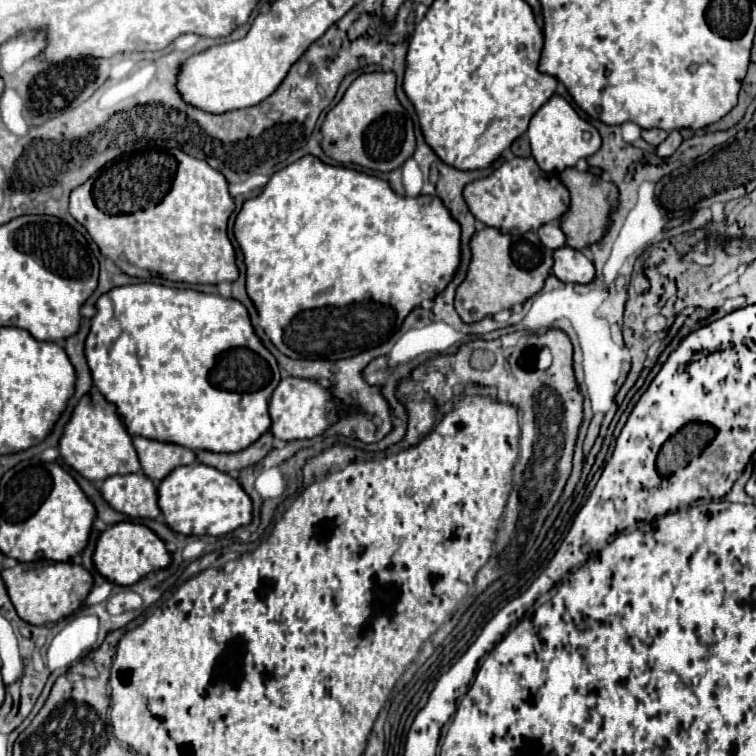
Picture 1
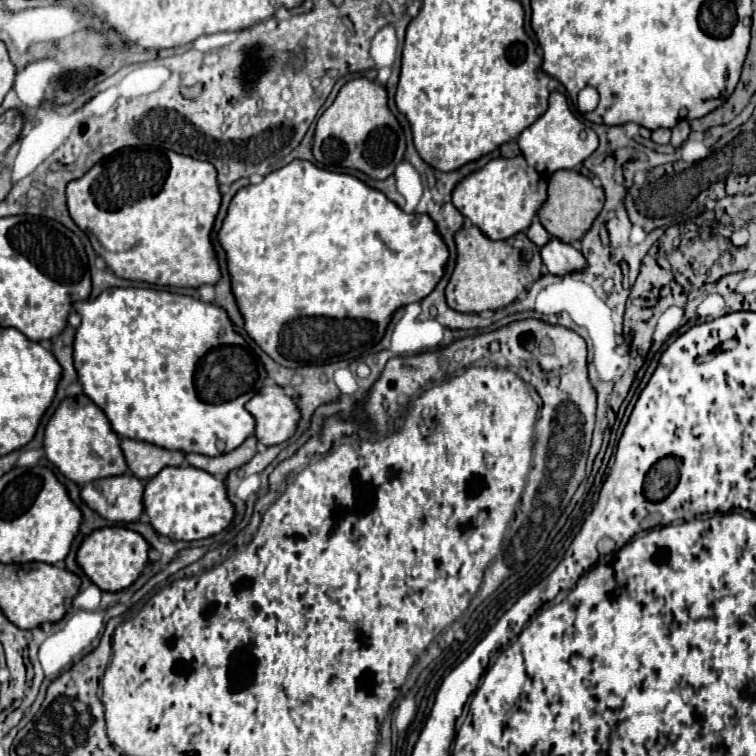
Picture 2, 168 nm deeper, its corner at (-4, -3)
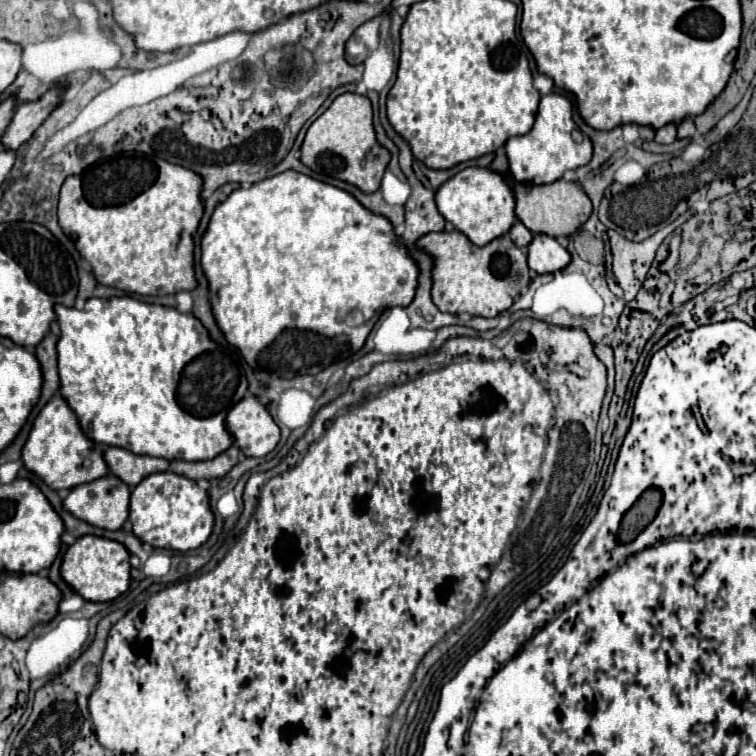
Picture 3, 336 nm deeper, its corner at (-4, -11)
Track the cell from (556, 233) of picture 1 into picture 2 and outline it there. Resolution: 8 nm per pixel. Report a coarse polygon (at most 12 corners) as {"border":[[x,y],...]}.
{"border":[[537,219],[525,231],[535,245],[543,247],[549,233]]}

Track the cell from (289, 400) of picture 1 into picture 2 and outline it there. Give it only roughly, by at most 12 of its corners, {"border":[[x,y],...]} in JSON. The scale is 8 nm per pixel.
{"border":[[265,383],[245,405],[267,447],[297,427],[295,397]]}

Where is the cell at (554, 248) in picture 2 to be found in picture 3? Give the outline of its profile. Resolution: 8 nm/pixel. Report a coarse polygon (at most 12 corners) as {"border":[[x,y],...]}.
{"border":[[535,235],[527,257],[535,273],[559,273],[569,251],[549,235]]}

